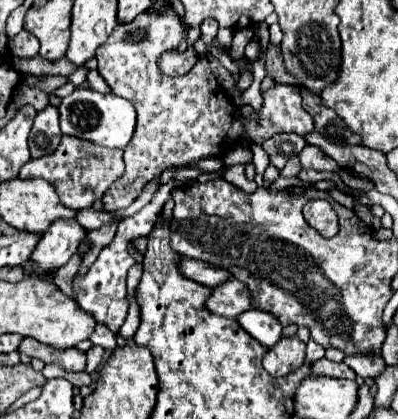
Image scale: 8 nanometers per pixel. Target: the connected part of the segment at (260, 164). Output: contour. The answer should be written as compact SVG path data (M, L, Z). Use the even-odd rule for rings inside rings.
M252 144L254 148L254 166L256 166L256 172L258 174L264 174L264 170L268 168L268 154L264 152L264 148L260 144Z

